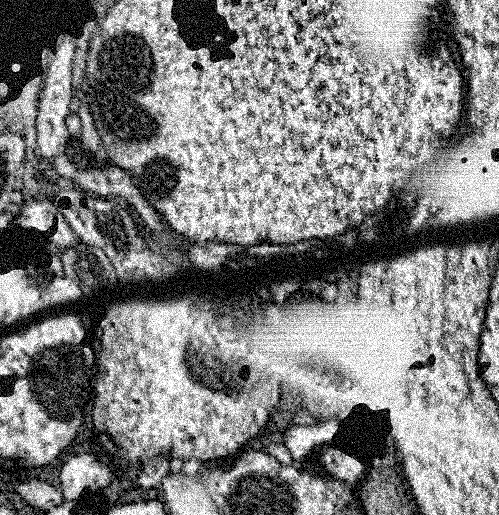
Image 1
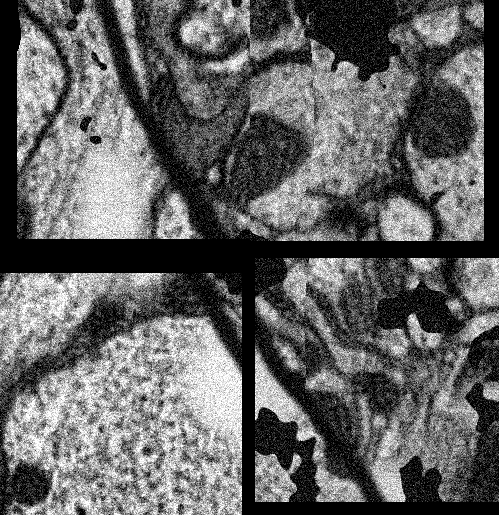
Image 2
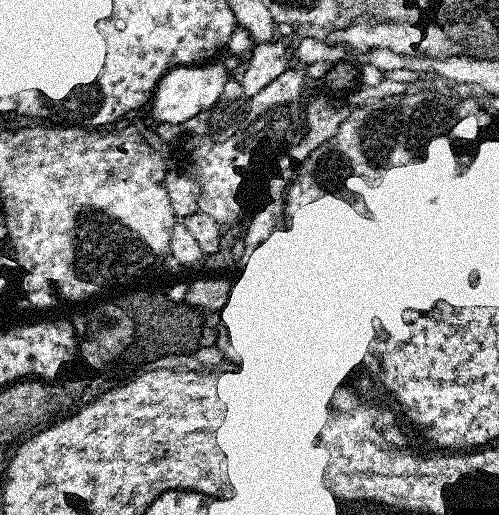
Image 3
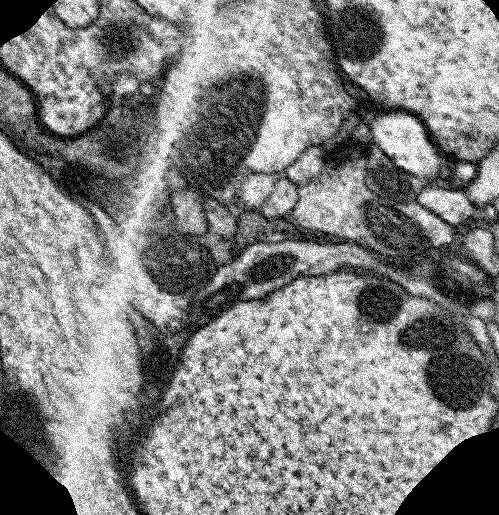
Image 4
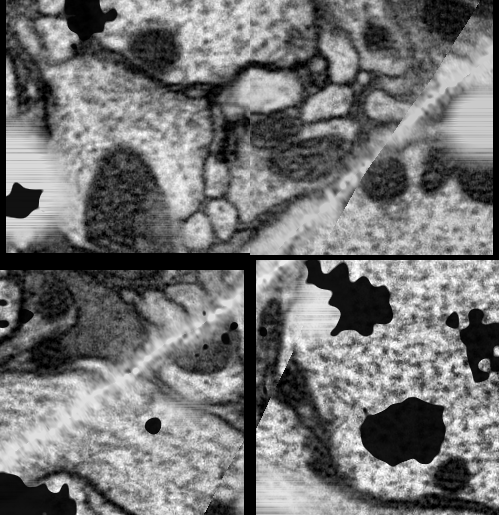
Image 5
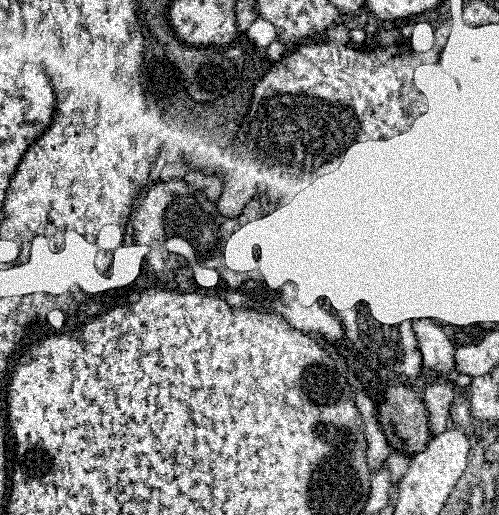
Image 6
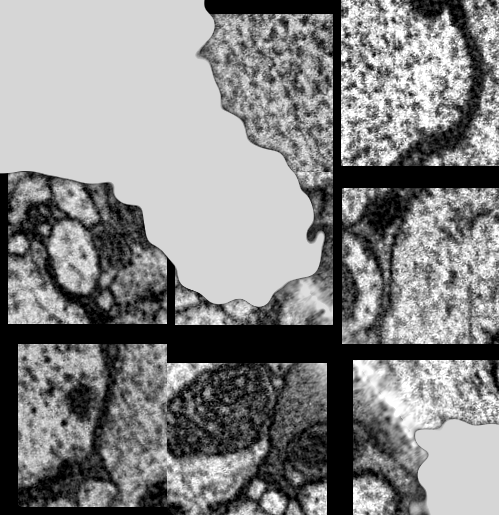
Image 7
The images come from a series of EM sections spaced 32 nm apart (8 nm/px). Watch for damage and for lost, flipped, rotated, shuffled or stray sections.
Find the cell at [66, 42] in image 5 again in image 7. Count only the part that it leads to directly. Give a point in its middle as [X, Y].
[93, 495]

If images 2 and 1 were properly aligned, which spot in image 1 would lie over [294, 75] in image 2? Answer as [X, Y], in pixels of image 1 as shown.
[210, 445]

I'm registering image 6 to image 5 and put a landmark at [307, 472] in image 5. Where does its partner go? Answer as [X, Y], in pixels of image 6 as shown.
[30, 316]

